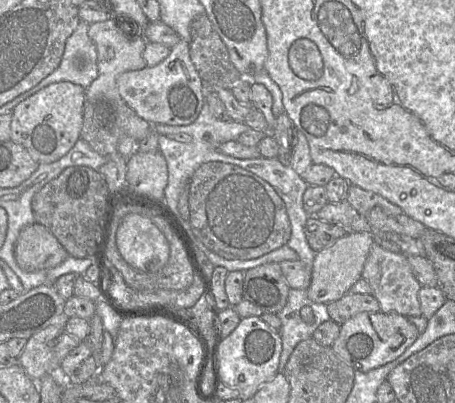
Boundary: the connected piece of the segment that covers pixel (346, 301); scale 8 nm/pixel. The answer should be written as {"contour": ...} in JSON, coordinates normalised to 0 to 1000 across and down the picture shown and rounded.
{"contour":[[[765,725],[747,742],[719,754],[721,779],[734,799],[749,806],[785,777],[826,777],[835,754],[818,730]]]}

